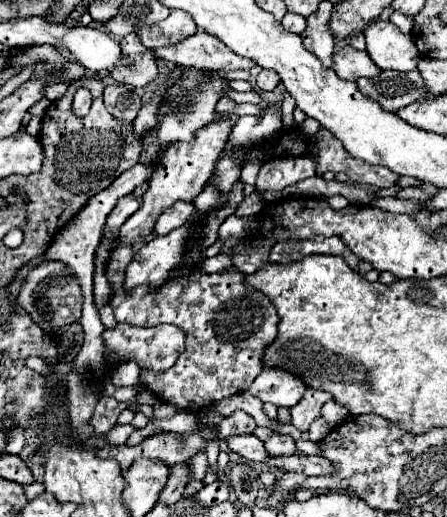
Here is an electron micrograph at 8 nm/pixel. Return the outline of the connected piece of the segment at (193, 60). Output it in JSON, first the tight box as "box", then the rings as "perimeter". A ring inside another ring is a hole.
{"box":[153,31,257,71],"perimeter":[[[197,31],[193,37],[187,37],[175,45],[161,47],[153,51],[157,59],[165,59],[185,67],[209,69],[209,71],[233,71],[233,69],[251,69],[257,65],[251,59],[239,57],[227,45],[217,41],[217,37]]]}

